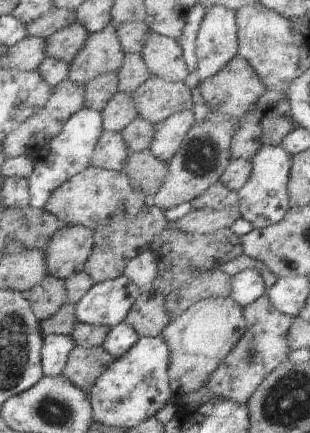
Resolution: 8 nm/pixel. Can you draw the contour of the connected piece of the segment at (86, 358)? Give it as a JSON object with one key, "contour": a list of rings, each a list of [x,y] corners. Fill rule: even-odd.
{"contour":[[[103,345],[89,349],[75,346],[67,358],[62,374],[88,396],[99,374],[103,374],[103,370],[111,366],[111,362],[115,362],[115,357],[111,356]]]}

